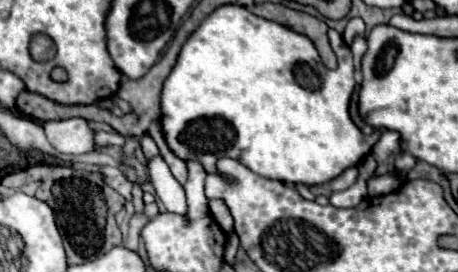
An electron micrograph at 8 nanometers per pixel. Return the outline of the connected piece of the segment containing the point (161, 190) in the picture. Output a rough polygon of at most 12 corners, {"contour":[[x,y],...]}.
{"contour":[[152,158],[149,175],[168,212],[186,212],[182,184],[162,158]]}

